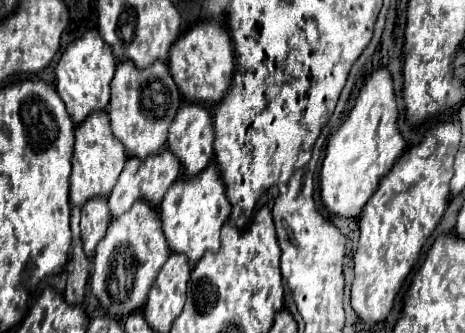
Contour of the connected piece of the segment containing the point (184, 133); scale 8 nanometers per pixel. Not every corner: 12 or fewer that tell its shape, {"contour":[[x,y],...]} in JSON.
{"contour":[[184,102],[168,134],[184,174],[208,166],[214,128],[208,108]]}

